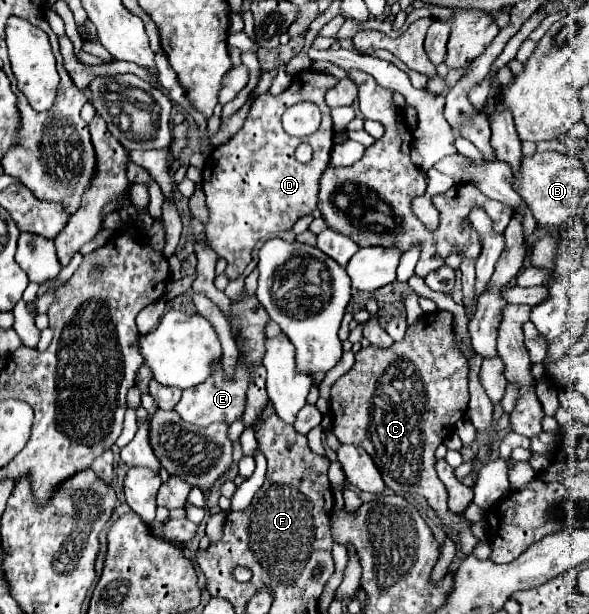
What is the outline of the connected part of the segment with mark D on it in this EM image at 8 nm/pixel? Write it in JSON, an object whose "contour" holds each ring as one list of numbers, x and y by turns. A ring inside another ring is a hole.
{"contour":[[305,70,295,74,291,86,279,94,261,94,255,98,251,112,243,128,227,142,217,146,205,162,203,170,203,190,209,208,209,222,205,226,209,246,227,260,225,274,229,280,243,274,245,266,251,262,251,252,255,244,263,238,273,238,273,234,291,228,297,218,311,214,317,208,317,186,321,174,329,166,329,154,333,148,333,122,329,106,325,106,325,92,333,88,339,80,327,72],[311,100,323,112,323,122,315,134,305,138,289,136,281,126,281,116,287,106],[301,142,309,142,313,148,313,158,307,164,295,160,295,148]]}

